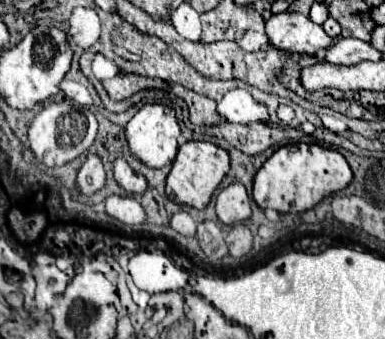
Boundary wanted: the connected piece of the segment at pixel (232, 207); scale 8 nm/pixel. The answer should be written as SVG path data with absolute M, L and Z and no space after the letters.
M231 183L229 187L225 187L217 195L215 209L217 209L219 221L225 225L247 221L251 217L251 205L249 205L245 187L241 183Z

